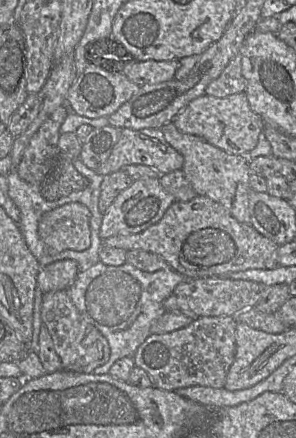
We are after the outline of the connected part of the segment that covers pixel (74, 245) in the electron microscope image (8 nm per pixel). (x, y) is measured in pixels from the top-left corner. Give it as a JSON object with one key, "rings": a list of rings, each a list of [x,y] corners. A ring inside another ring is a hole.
{"rings":[[[79,202],[44,213],[39,221],[38,234],[48,253],[87,250],[91,244],[90,217],[89,209]]]}

